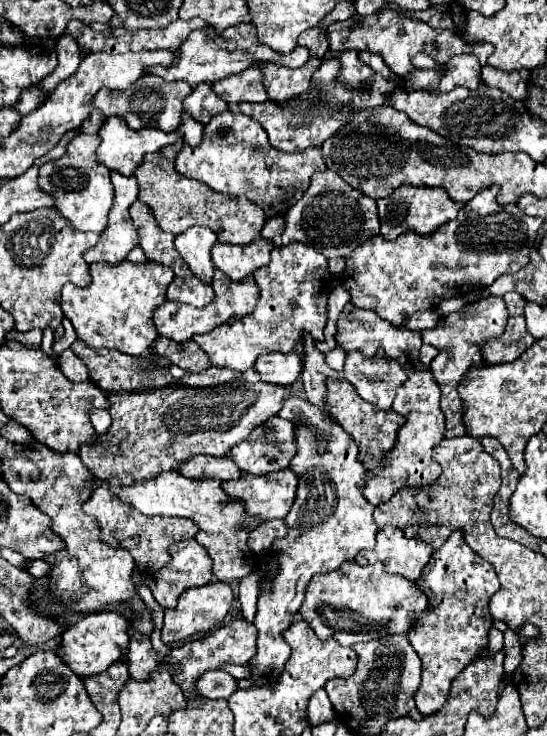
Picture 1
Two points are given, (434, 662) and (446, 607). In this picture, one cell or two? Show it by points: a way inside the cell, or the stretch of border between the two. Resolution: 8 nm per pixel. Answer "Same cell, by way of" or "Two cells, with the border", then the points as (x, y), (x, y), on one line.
Same cell, by way of (441, 635)

